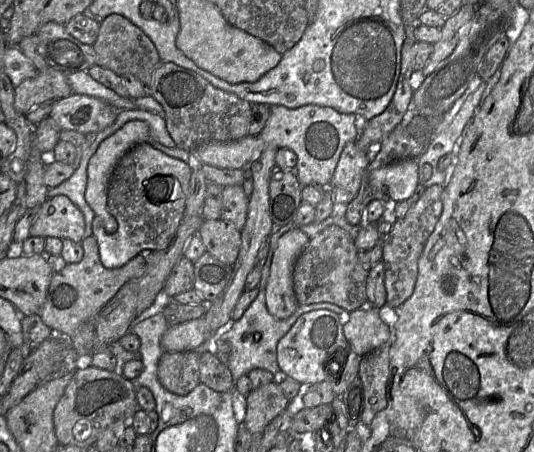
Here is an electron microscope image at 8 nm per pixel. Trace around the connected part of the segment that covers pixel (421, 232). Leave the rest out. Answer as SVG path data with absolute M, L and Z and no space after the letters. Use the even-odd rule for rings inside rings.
M442 185L427 187L414 206L409 209L405 217L396 220L390 233L382 237L382 262L385 267L386 304L391 308L397 309L414 291L418 276L419 258L443 210L443 189Z

